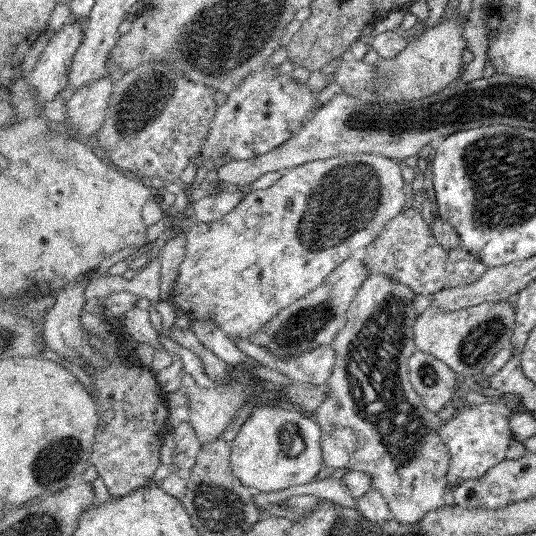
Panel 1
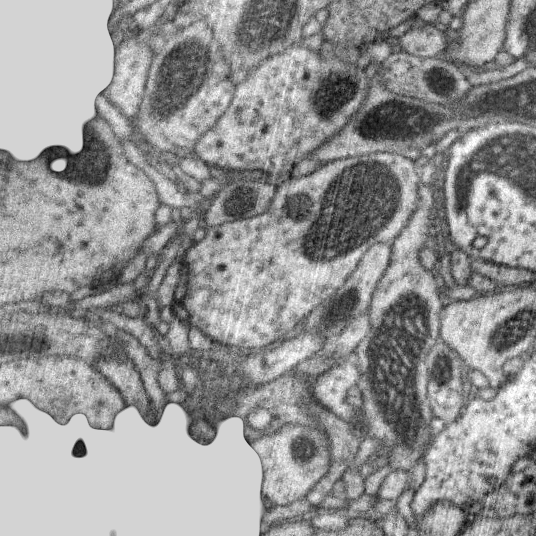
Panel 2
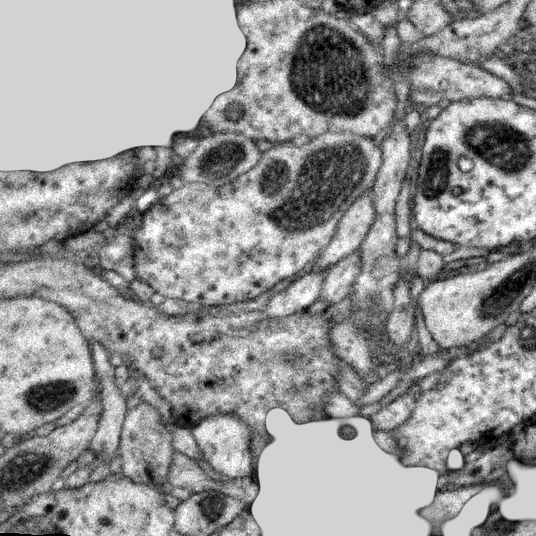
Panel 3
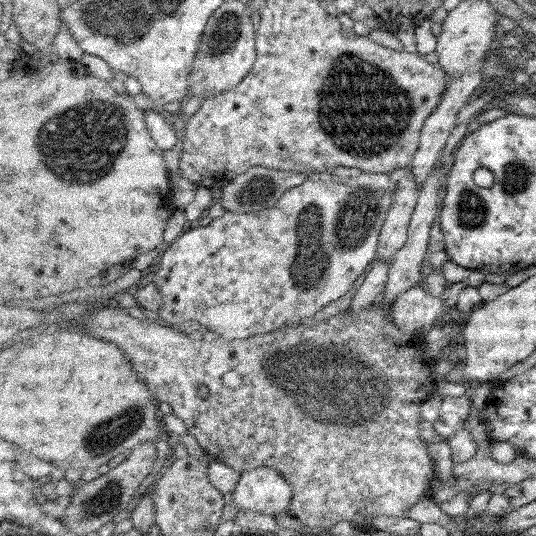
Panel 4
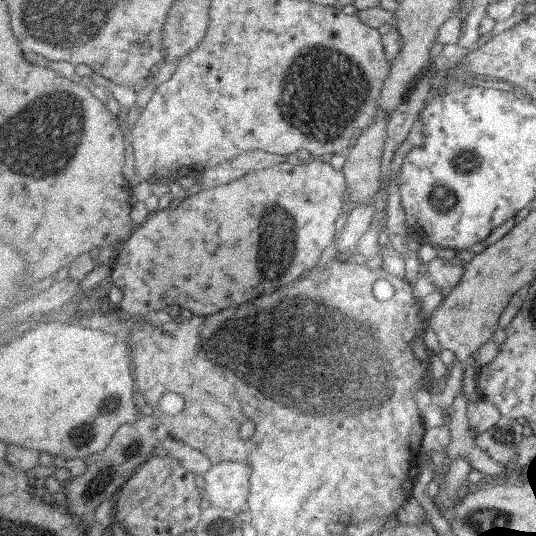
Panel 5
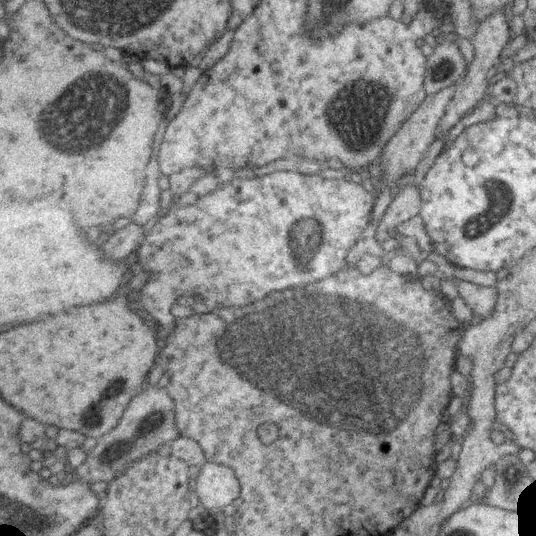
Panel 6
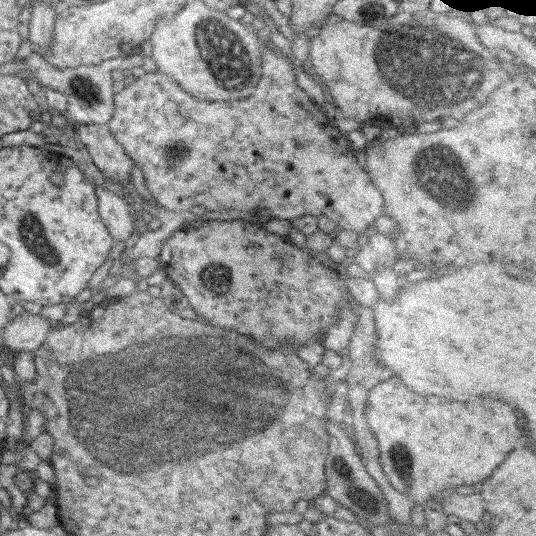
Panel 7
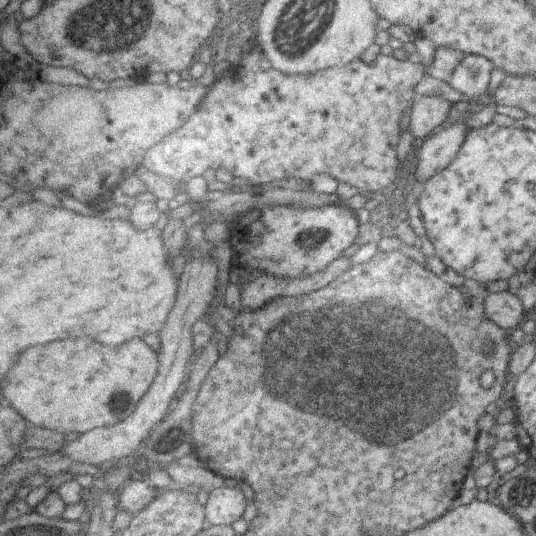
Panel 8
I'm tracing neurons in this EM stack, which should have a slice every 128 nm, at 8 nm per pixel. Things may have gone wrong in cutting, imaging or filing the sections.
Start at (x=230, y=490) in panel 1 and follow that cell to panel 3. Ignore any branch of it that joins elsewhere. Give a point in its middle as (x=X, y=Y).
(x=184, y=473)

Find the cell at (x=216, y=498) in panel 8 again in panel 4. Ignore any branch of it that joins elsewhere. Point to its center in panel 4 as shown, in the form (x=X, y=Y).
(x=263, y=491)

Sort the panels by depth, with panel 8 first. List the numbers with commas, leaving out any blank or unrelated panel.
8, 7, 6, 5, 4, 3, 2, 1

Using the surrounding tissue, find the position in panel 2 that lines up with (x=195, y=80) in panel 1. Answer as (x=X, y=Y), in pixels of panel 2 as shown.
(x=211, y=82)

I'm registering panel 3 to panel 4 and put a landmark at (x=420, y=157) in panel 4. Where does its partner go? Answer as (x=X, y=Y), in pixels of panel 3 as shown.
(x=392, y=129)

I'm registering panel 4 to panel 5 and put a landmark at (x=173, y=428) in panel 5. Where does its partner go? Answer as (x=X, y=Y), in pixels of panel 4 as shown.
(x=197, y=437)

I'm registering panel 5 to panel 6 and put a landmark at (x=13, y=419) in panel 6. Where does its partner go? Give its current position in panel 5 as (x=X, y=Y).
(x=8, y=443)

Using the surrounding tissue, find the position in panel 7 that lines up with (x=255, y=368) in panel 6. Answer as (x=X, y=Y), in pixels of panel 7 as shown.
(x=253, y=418)

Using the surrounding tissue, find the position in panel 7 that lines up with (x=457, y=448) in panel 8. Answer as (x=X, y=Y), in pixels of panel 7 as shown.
(x=61, y=476)

